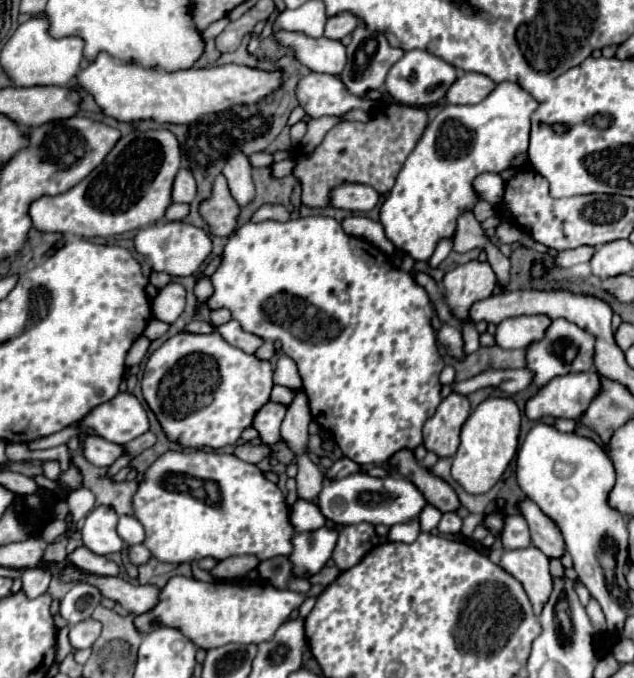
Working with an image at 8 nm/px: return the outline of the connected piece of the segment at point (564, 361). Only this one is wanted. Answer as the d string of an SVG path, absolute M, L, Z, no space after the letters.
M553 319L547 337L531 343L527 347L527 367L535 373L535 385L541 387L557 375L577 373L577 371L591 371L593 369L593 355L595 355L595 339L585 329L577 327L567 319Z

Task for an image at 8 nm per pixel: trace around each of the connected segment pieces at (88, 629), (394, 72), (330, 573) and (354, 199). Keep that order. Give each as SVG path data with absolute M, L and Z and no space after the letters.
M85 619L83 623L77 623L69 629L69 641L73 649L87 649L95 643L99 633L101 633L101 623L95 619Z
M407 51L405 57L391 67L385 87L389 95L401 105L429 107L445 97L445 91L453 85L453 79L457 79L457 69L449 67L449 63L445 63L443 59L433 59L433 55L429 55L427 51Z
M337 565L325 566L323 569L317 573L317 575L313 575L313 579L309 579L311 583L321 583L323 587L327 587L335 577L339 575L339 567Z
M343 183L331 193L331 207L347 211L371 211L379 201L379 193L361 183Z

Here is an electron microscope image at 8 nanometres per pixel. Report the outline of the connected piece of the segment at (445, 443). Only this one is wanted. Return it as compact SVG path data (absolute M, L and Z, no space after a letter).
M461 393L447 395L441 405L437 407L435 415L423 427L425 447L439 457L455 455L459 447L459 433L465 425L465 419L471 415L471 403Z

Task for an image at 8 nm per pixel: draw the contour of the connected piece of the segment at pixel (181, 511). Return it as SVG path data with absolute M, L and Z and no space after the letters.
M167 451L147 469L145 479L139 483L133 497L133 509L135 517L145 527L145 547L159 561L173 565L183 561L199 561L203 557L227 559L231 555L255 555L259 561L263 561L289 555L289 551L293 551L293 535L297 535L281 489L267 481L261 469L255 465L223 453Z

